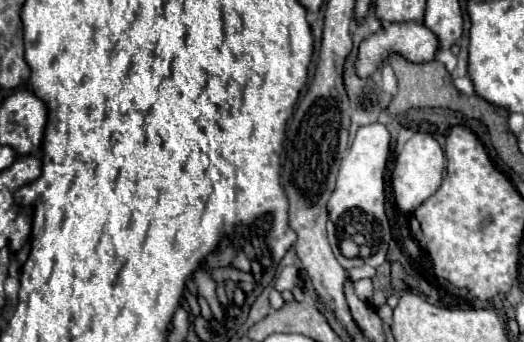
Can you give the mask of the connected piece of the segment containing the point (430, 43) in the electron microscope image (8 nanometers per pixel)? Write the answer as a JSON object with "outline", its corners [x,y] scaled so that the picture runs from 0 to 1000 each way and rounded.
{"outline":[[[733,64],[729,88],[710,99],[706,111],[698,111],[687,129],[687,152],[683,152],[683,181],[679,181],[679,205],[683,222],[698,228],[706,222],[725,187],[729,175],[744,158],[744,152],[760,152],[767,158],[775,175],[782,181],[821,181],[832,170],[832,152],[840,140],[840,117],[836,105],[828,105],[828,94],[821,94],[821,82],[813,82],[802,64]]]}

